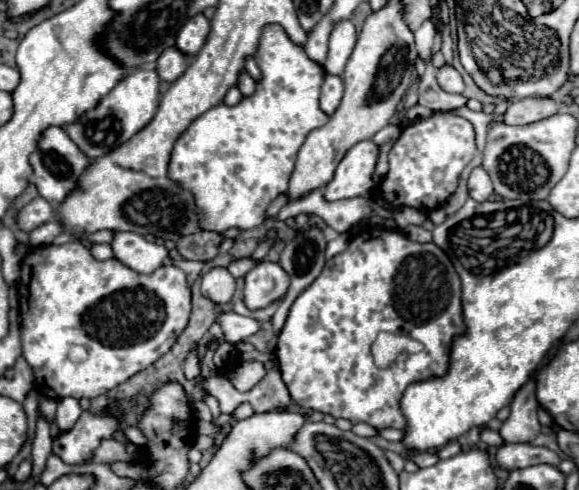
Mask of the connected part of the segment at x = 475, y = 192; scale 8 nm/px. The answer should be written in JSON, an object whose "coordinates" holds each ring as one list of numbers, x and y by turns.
{"coordinates":[[481,166,473,168,473,172,471,172,471,176,469,176,467,186,469,186,469,196,471,196,473,200,479,200,479,202,489,200,489,196,493,194,491,178,487,176,487,172,483,172,483,168,481,168]]}

